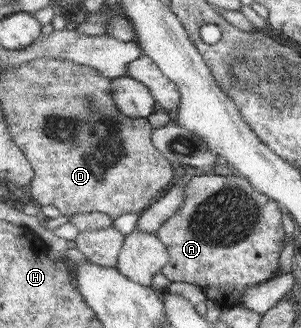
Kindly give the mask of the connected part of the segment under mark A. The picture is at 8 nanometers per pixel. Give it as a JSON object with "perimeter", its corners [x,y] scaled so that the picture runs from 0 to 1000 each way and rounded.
{"perimeter":[[[645,524],[618,543],[618,610],[571,665],[538,683],[518,710],[565,771],[558,805],[538,832],[578,860],[625,860],[664,872],[684,902],[738,942],[797,933],[831,872],[857,872],[930,838],[930,774],[944,762],[944,689],[934,622],[844,573],[824,543],[724,537]]]}

